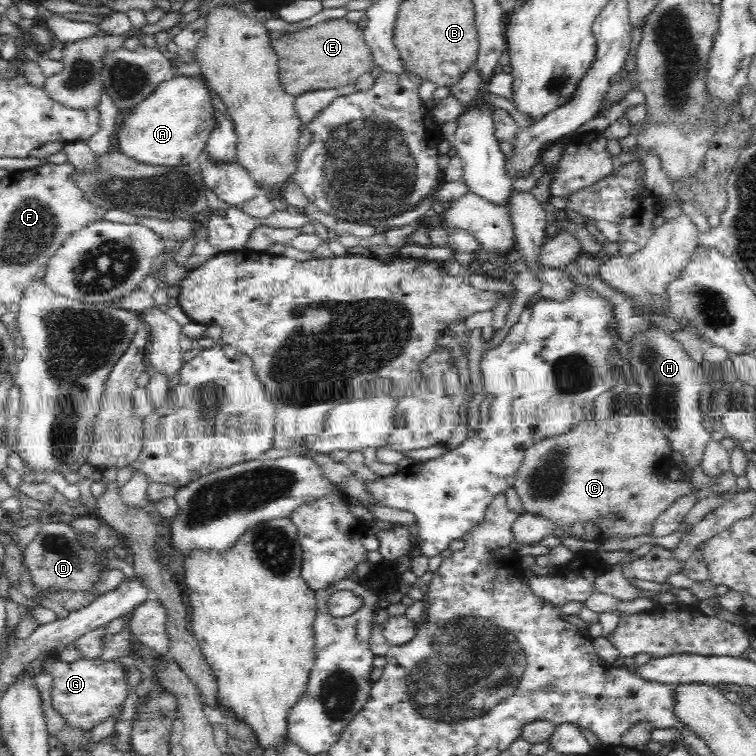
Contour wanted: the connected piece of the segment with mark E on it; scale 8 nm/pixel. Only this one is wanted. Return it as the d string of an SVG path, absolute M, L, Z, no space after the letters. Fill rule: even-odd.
M346 17L319 22L306 30L286 34L279 39L270 39L269 46L278 57L278 78L282 89L295 97L313 90L354 85L357 78L370 73L374 65L362 28L349 22Z

